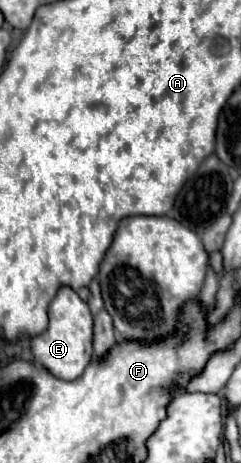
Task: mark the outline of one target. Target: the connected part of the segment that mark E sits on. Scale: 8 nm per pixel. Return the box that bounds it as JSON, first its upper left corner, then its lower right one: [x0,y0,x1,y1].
[30,287,94,381]

